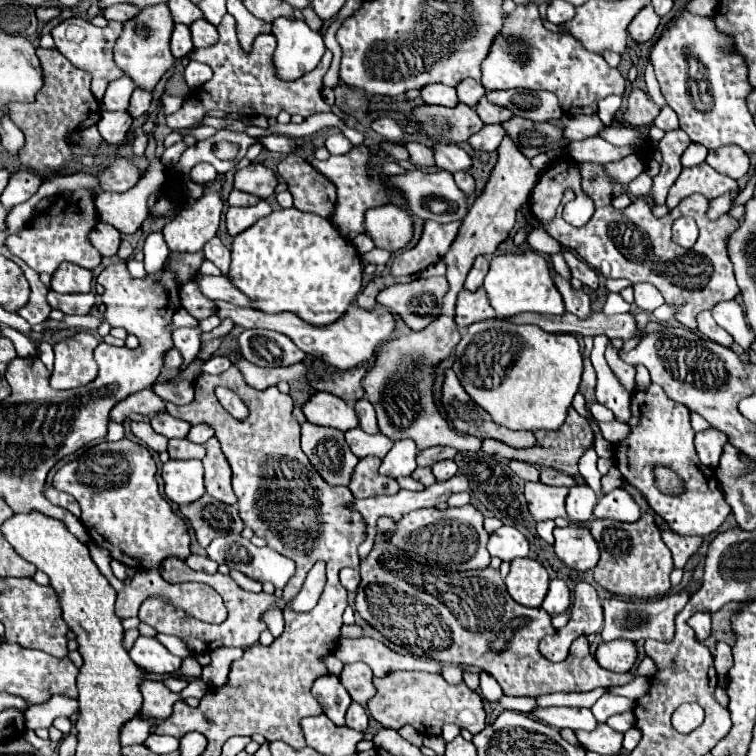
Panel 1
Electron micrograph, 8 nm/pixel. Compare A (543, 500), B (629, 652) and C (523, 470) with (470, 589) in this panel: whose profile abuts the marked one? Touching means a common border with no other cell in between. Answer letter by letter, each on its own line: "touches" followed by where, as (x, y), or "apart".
A: apart
B: touches (609, 670)
C: apart

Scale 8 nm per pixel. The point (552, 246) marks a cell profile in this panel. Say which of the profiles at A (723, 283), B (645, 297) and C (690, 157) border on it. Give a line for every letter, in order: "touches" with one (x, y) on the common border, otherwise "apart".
A: touches (553, 236)
B: apart
C: apart

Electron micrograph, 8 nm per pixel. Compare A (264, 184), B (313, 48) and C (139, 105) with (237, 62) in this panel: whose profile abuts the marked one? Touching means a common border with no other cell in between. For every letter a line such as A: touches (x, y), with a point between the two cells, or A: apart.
A: apart
B: touches (276, 67)
C: apart

